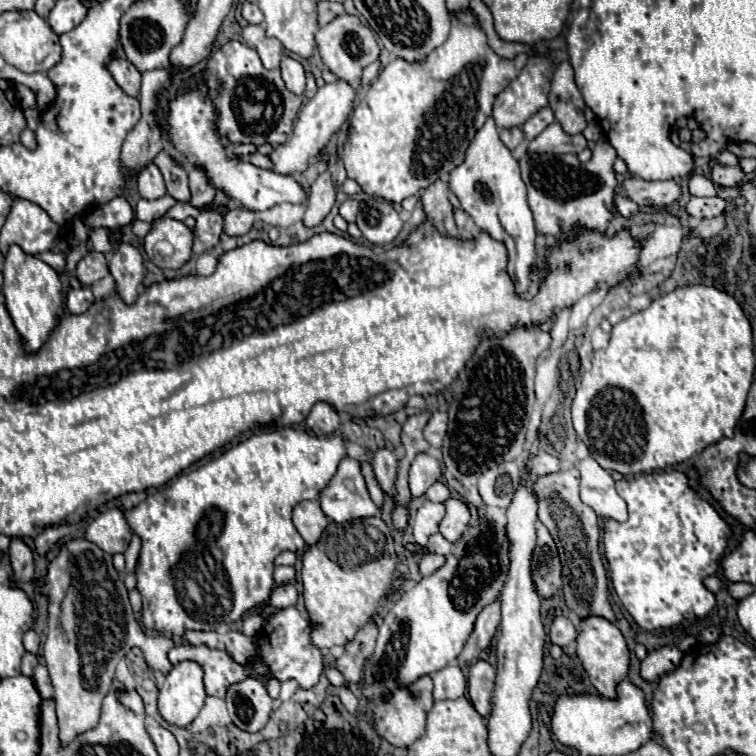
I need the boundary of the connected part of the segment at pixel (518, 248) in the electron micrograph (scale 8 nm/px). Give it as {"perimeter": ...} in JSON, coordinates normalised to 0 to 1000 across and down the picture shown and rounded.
{"perimeter":[[[646,156],[630,175],[630,185],[624,185],[614,217],[595,228],[595,251],[606,259],[611,278],[627,291],[632,304],[669,325],[672,362],[683,378],[683,389],[696,389],[706,365],[704,354],[709,352],[709,302],[696,267],[696,243],[688,233],[688,220],[659,183],[653,156]]]}

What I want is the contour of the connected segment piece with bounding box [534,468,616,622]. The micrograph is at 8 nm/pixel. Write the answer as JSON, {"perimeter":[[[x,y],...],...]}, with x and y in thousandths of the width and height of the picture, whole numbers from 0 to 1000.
{"perimeter":[[[749,619],[743,624],[717,630],[709,635],[706,646],[709,646],[709,656],[712,656],[712,688],[728,701],[728,706],[738,722],[738,733],[741,733],[741,743],[743,743],[743,783],[746,783],[749,802],[767,820],[780,817],[780,815],[794,815],[807,823],[815,823],[815,812],[807,799],[804,757],[802,757],[802,749],[799,749],[794,728],[791,728],[794,725],[794,688],[791,688],[788,677],[783,677],[783,672],[778,672],[767,661],[767,624],[762,619]]]}

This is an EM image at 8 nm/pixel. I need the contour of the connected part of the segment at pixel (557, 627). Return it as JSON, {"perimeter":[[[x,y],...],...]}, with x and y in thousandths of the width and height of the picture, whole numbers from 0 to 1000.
{"perimeter":[[[735,815],[730,820],[730,831],[728,831],[728,847],[730,852],[738,852],[738,854],[754,854],[762,849],[762,841],[765,841],[765,833],[762,828],[746,817],[746,815]]]}

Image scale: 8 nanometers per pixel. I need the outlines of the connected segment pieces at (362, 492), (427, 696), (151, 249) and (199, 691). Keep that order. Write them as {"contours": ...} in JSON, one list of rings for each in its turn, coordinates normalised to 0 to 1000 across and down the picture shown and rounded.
{"contours":[[[[458,603],[450,611],[444,630],[423,653],[423,669],[429,680],[447,693],[471,685],[487,685],[500,677],[500,669],[492,664],[484,648],[474,608]]],[[[563,894],[561,899],[553,899],[550,905],[545,905],[545,910],[529,910],[529,915],[524,915],[524,921],[519,921],[519,931],[505,931],[503,937],[497,937],[495,931],[492,931],[492,937],[495,937],[495,950],[497,950],[497,966],[500,966],[500,971],[508,976],[508,979],[513,979],[519,987],[529,987],[529,989],[540,989],[545,981],[550,981],[556,974],[561,974],[561,968],[563,968],[563,947],[566,947],[566,942],[571,939],[571,931],[574,931],[574,926],[571,926],[571,899]]],[[[206,288],[201,307],[190,315],[196,341],[209,354],[241,354],[254,341],[257,307],[235,291]]],[[[238,876],[225,886],[209,918],[209,939],[222,958],[246,963],[262,947],[272,926],[267,894],[259,876]]]]}

